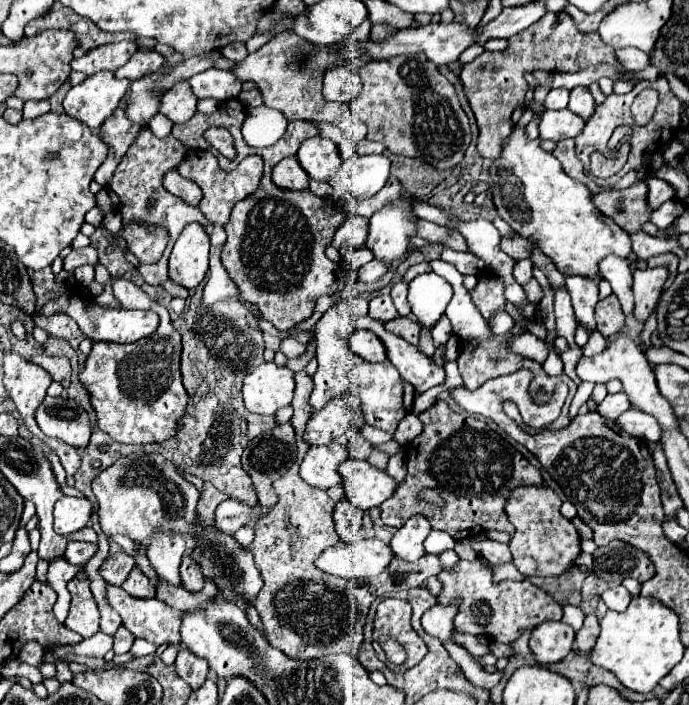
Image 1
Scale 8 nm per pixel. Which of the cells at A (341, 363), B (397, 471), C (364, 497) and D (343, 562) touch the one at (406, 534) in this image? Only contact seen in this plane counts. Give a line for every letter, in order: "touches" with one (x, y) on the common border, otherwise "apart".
A: apart
B: apart
C: apart
D: touches (392, 549)

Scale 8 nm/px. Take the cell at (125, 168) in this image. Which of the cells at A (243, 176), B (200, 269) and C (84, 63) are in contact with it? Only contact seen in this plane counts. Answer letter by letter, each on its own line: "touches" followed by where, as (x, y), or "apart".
A: touches (203, 215)
B: touches (177, 239)
C: apart

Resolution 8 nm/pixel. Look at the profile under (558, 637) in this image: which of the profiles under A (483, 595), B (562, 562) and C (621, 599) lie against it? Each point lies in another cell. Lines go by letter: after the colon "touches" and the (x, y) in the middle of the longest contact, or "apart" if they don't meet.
A: touches (546, 620)
B: apart
C: apart

